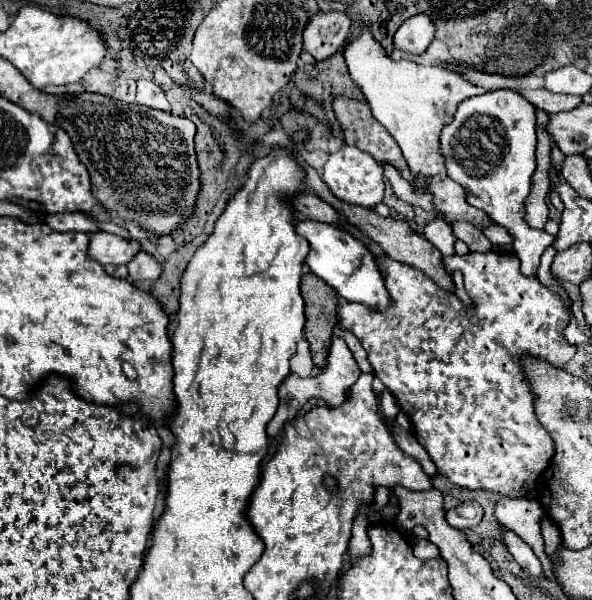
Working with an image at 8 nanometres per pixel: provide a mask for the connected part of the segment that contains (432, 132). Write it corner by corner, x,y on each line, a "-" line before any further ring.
362,26
358,36
344,46
344,58
350,70
350,78
366,96
374,118
382,122
382,126
386,126
390,136
398,142
410,172
426,180
426,186
418,188
418,192
428,192
432,196
434,208
450,224
468,222
478,230
492,226
494,222
490,220
490,216
470,206
466,200
466,190
448,176
444,154
440,150
442,128
452,122
458,102
474,94
482,94
486,90
472,86
460,74
444,68
420,66
406,58
394,62
388,52
376,42
370,32
370,26

